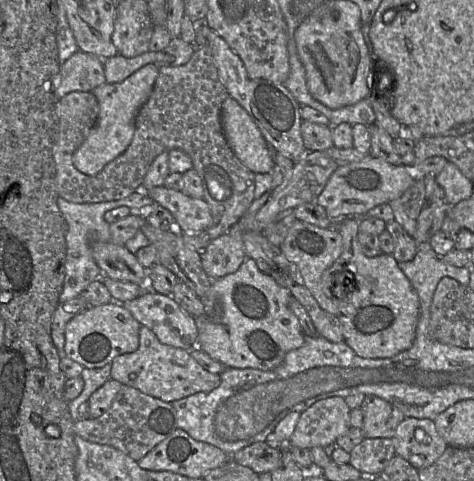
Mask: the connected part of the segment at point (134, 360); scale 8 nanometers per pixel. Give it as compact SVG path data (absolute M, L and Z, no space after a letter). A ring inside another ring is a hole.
M143 325L139 329L138 349L112 360L110 378L170 403L198 392L212 391L220 384L220 375L205 370L189 350L163 344Z

